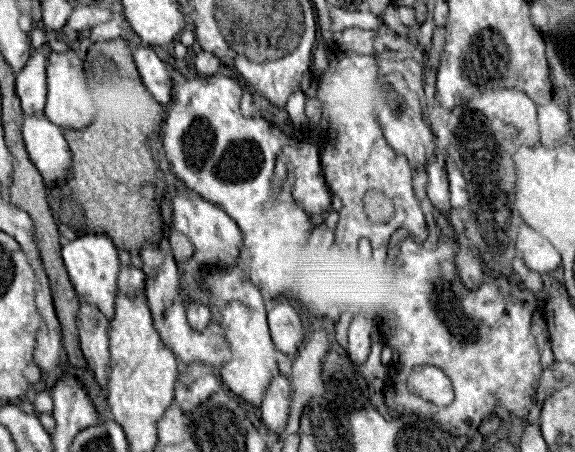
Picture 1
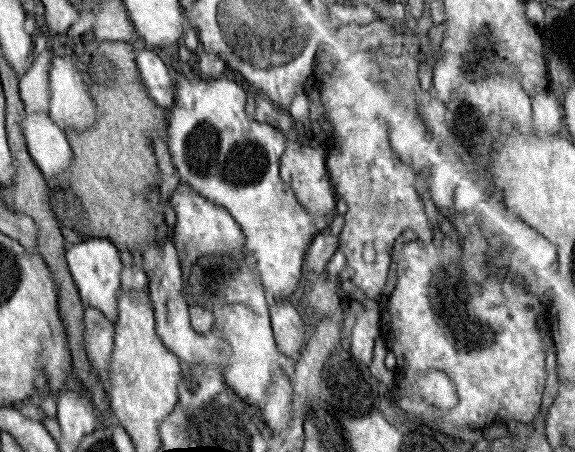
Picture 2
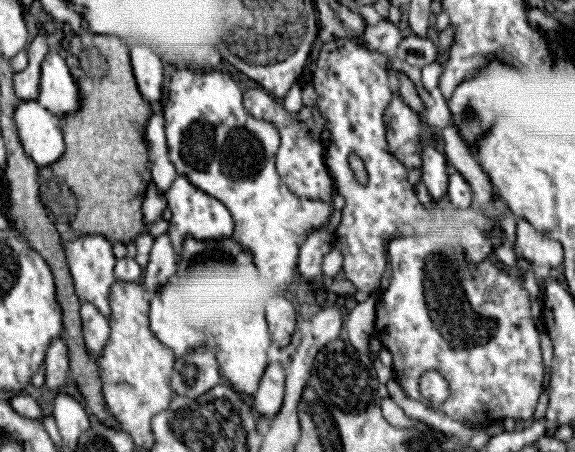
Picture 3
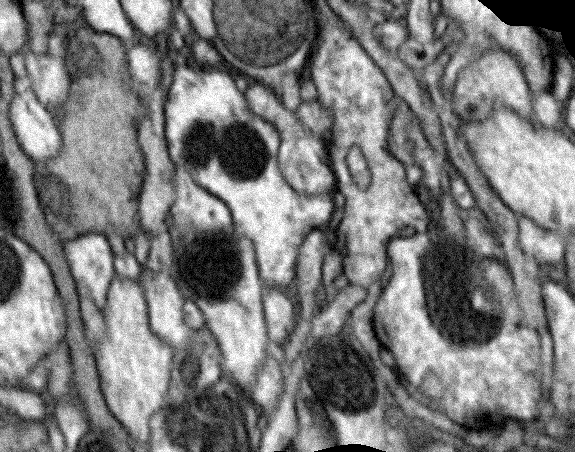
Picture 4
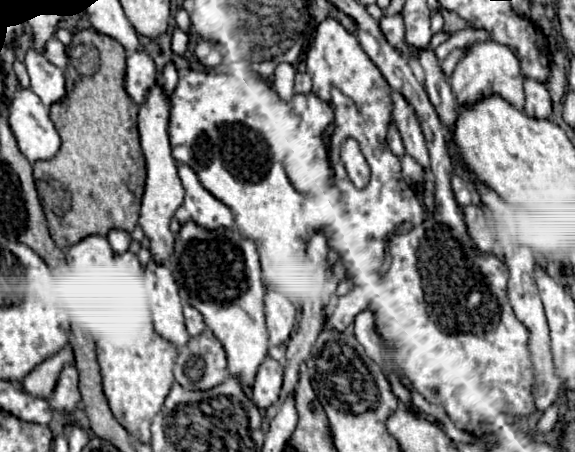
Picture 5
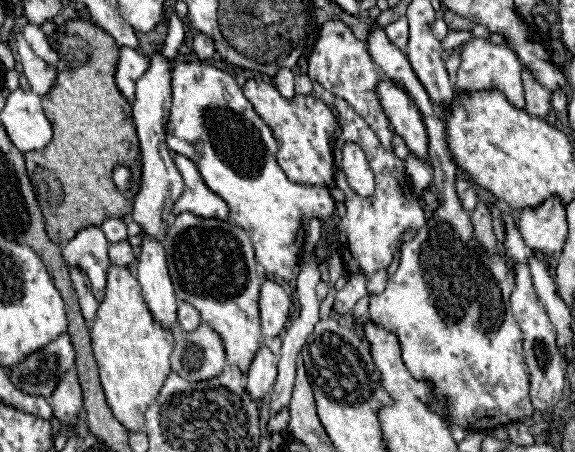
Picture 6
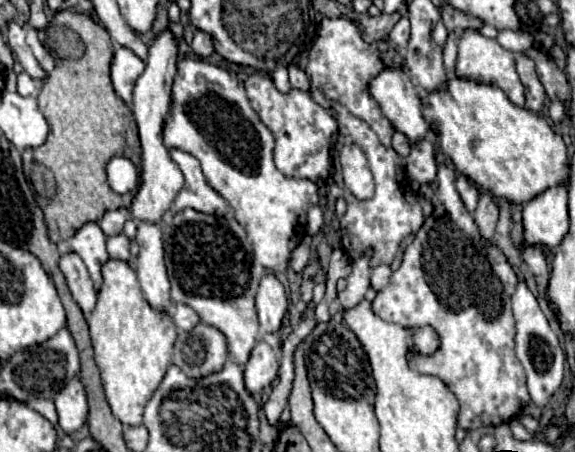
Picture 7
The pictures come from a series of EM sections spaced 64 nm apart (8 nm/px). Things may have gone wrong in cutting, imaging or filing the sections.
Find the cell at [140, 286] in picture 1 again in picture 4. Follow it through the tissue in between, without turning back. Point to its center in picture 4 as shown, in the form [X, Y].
[126, 265]

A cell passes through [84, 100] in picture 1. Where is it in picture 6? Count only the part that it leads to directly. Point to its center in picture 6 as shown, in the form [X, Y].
[41, 77]

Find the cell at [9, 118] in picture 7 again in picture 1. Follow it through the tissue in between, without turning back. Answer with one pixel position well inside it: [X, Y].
[46, 144]

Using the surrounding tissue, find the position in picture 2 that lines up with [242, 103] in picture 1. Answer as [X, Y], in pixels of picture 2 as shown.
[246, 107]

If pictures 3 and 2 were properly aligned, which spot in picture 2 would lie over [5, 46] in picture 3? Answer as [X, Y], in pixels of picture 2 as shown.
[9, 50]

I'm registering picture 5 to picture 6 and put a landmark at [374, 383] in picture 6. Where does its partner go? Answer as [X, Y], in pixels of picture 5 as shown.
[377, 388]

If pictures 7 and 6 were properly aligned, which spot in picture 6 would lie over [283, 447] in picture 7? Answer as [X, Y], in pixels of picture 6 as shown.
[283, 447]

